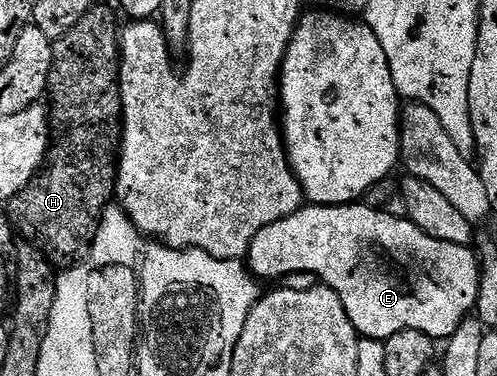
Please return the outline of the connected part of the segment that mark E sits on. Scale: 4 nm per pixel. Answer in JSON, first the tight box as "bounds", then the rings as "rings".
{"bounds":[245,204,479,340],"rings":[[[348,204],[346,206],[304,205],[302,210],[293,212],[293,216],[285,216],[281,220],[277,220],[277,224],[269,224],[269,228],[261,228],[261,232],[257,232],[257,236],[253,236],[253,244],[247,249],[245,262],[250,273],[259,280],[264,280],[263,278],[283,280],[289,274],[314,274],[322,285],[328,286],[333,292],[337,292],[337,296],[341,296],[341,304],[345,304],[345,312],[349,312],[349,320],[353,320],[353,328],[363,338],[385,340],[402,330],[416,330],[417,332],[425,332],[430,338],[436,340],[448,340],[474,311],[479,291],[479,258],[471,246],[449,244],[445,240],[437,240],[433,236],[421,232],[421,228],[417,228],[417,224],[413,224],[410,218],[398,219],[387,214],[384,209],[374,210],[373,207],[362,204]]]}

